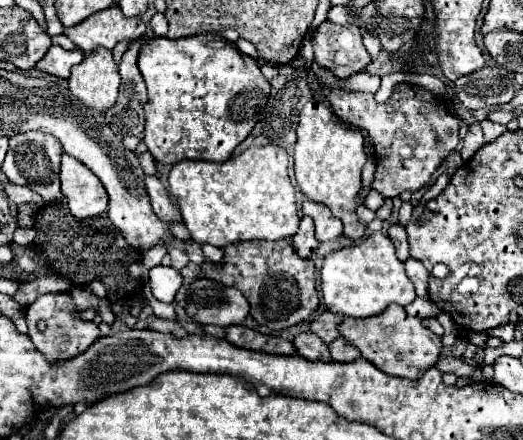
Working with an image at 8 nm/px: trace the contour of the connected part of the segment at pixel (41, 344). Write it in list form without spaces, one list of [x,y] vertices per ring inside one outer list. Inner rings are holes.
[[[46,293],[46,295],[40,295],[24,311],[24,317],[26,317],[26,323],[28,323],[28,337],[32,339],[36,349],[46,357],[48,363],[68,361],[68,359],[84,353],[100,337],[98,325],[84,323],[84,321],[74,317],[72,309],[76,309],[76,307],[72,305],[72,301],[67,302],[67,297],[70,297],[68,293],[58,293],[56,295],[54,293]],[[40,319],[48,323],[48,329],[44,333],[38,331],[38,327],[36,327],[36,321],[40,321]]]

